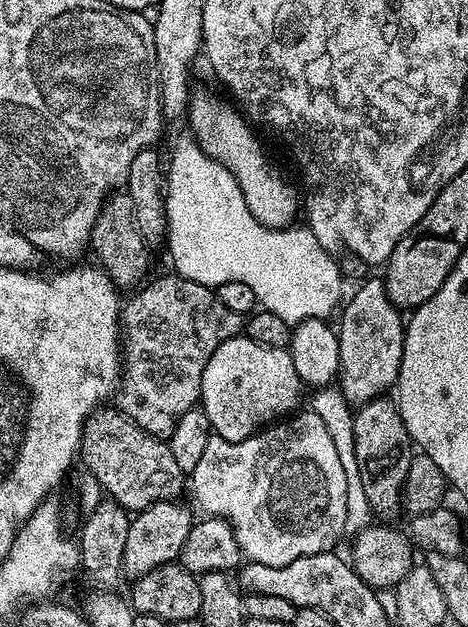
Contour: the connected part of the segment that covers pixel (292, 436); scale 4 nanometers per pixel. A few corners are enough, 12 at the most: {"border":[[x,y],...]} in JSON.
{"border":[[325,415],[210,434],[191,487],[242,556],[291,565],[346,534]]}

